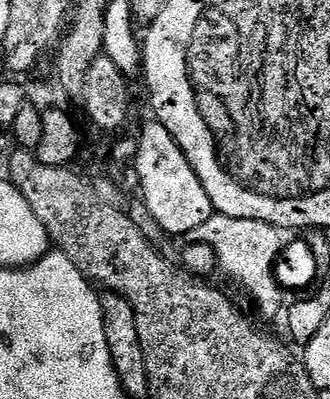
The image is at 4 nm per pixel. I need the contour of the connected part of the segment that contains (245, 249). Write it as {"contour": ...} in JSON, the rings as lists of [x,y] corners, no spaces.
{"contour":[[[216,213],[202,227],[186,234],[189,242],[205,245],[214,251],[219,272],[225,273],[232,281],[237,281],[250,296],[256,300],[256,305],[268,317],[276,317],[280,313],[280,304],[286,296],[275,277],[276,258],[282,250],[281,230],[275,225],[258,219],[234,219],[221,213]]]}

